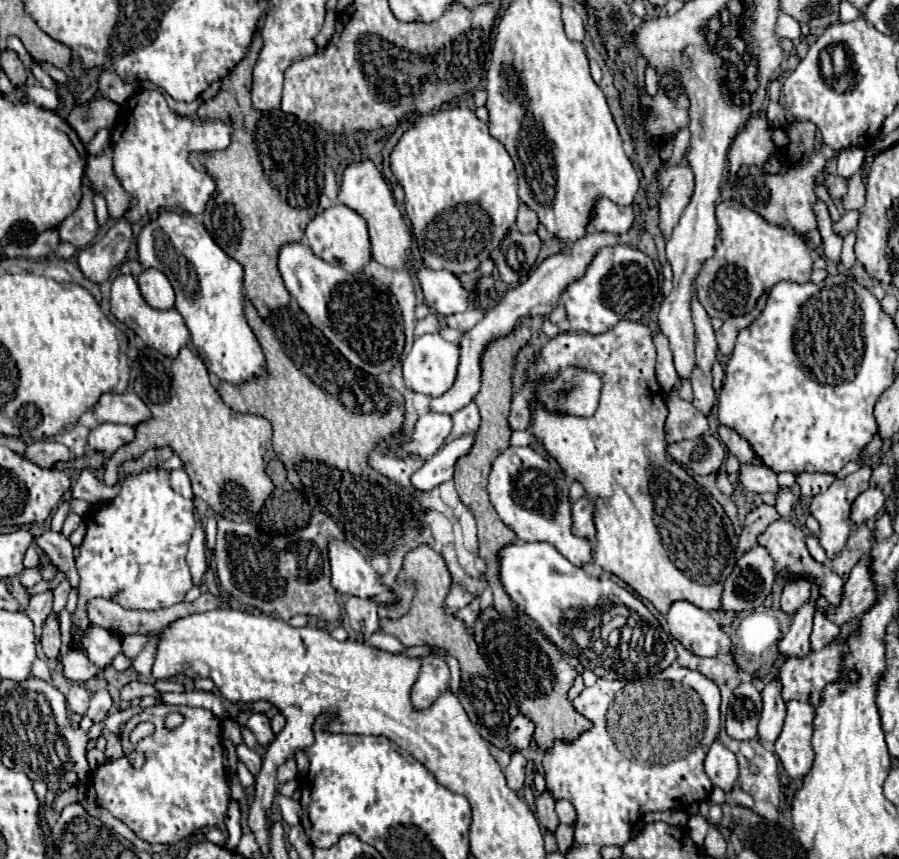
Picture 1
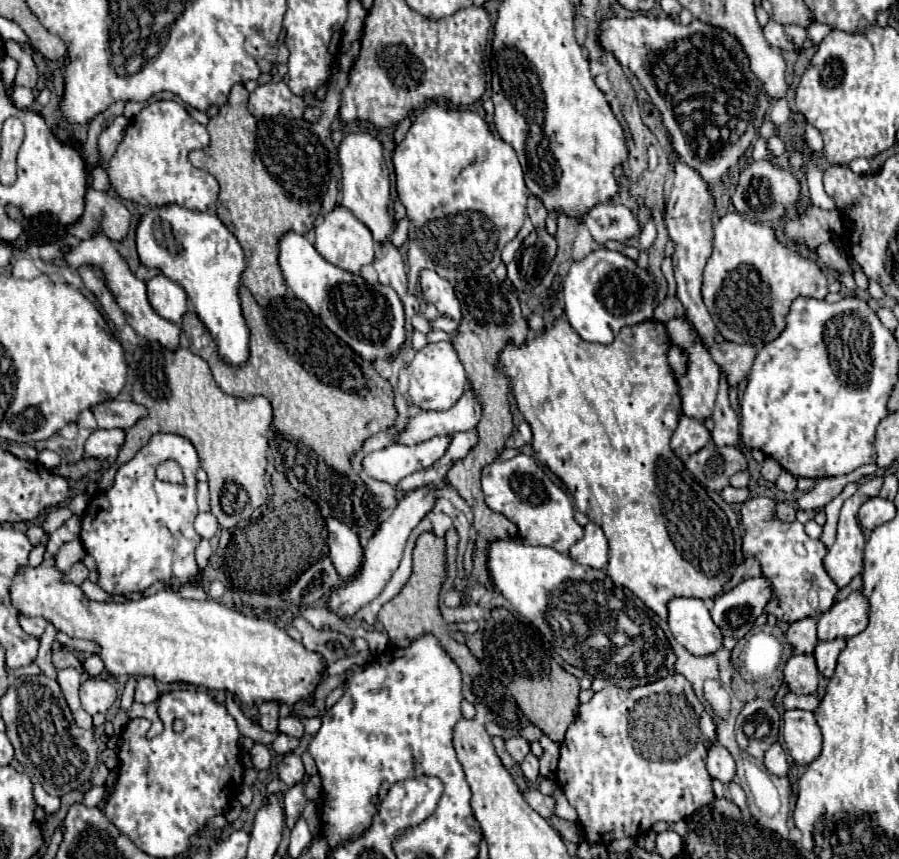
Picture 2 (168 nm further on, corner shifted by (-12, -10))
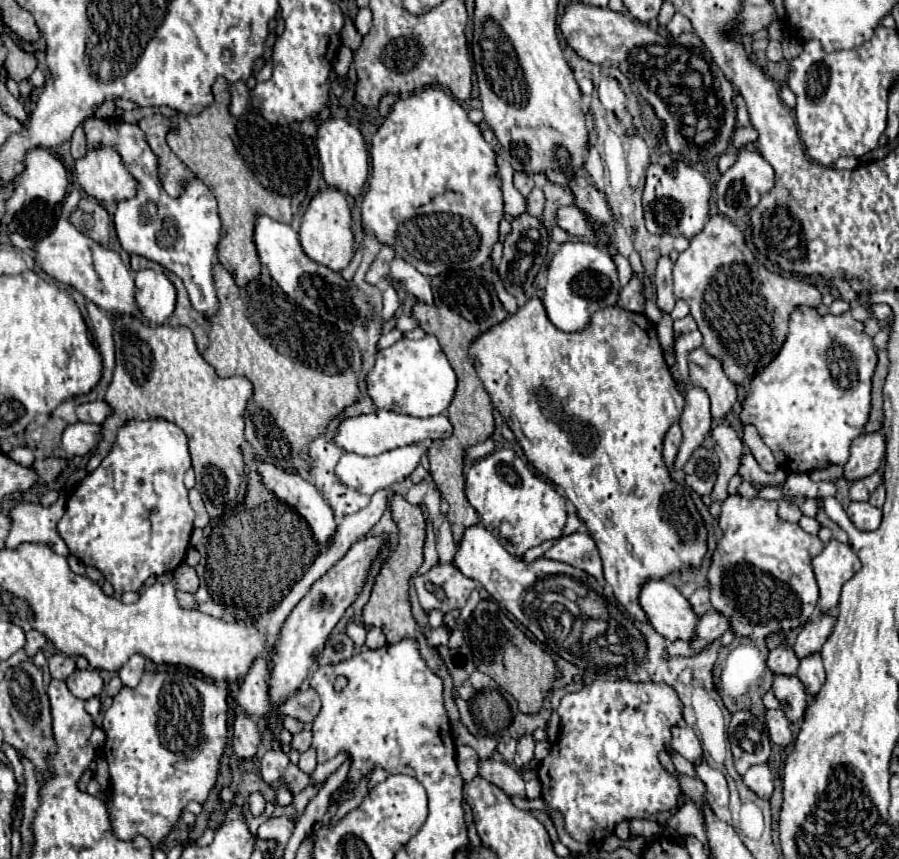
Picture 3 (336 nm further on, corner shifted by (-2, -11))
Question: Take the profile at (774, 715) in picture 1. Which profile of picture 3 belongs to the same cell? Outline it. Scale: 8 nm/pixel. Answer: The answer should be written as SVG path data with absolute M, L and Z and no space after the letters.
M759 763L759 765L753 765L749 767L749 771L743 775L743 781L749 789L753 789L759 797L771 797L773 793L773 771L769 769L767 763Z

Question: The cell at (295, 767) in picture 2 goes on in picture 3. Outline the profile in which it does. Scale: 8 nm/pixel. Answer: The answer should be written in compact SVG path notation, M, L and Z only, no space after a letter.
M267 751L261 759L261 777L265 783L275 785L279 781L279 777L283 775L283 771L289 765L289 757L283 751Z

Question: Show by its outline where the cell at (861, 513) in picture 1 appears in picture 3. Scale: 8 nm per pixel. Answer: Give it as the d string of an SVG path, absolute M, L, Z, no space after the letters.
M851 503L847 509L849 519L853 525L861 531L875 531L881 525L881 509L869 505L869 503Z

